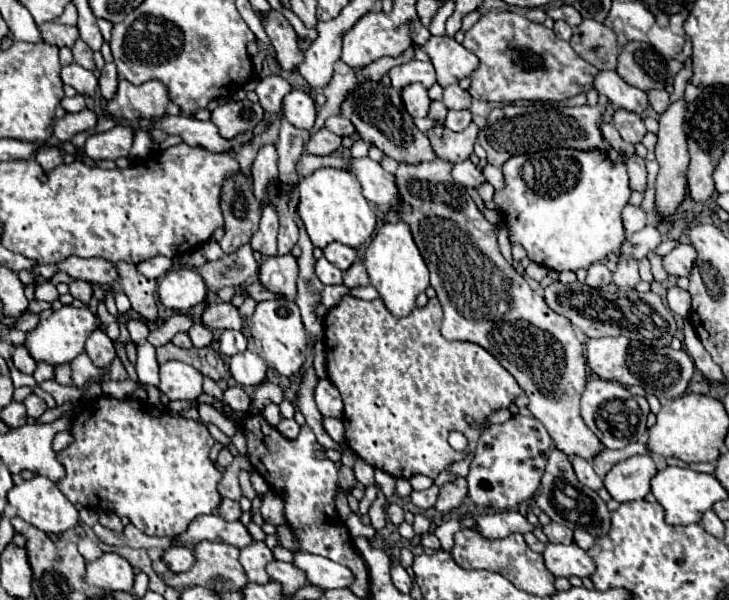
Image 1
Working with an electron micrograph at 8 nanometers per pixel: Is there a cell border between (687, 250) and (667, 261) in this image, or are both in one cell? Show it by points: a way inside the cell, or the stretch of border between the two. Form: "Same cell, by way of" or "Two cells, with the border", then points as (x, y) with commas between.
Same cell, by way of (677, 254)

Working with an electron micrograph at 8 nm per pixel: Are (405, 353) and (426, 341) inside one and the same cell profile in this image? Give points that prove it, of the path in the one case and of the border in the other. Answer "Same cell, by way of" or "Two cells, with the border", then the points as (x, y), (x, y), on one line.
Same cell, by way of (416, 346)

